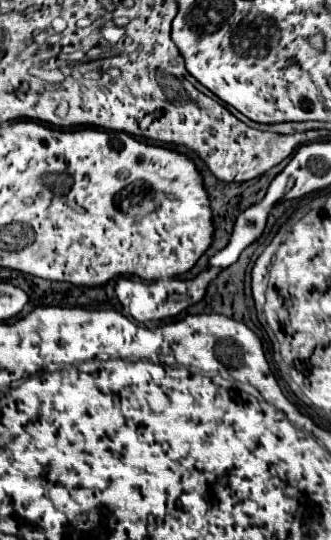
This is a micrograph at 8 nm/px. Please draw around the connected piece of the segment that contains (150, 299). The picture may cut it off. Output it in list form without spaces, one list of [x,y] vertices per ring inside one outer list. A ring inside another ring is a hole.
[[[201,272],[193,280],[157,280],[151,284],[147,284],[145,280],[137,280],[137,278],[119,278],[117,286],[115,286],[115,294],[121,300],[125,312],[129,316],[133,316],[137,322],[161,322],[167,318],[175,318],[177,314],[181,314],[189,306],[203,300],[209,282],[215,276],[219,276],[219,274]]]

